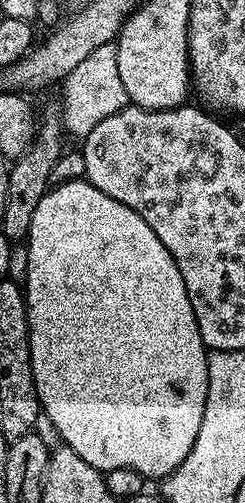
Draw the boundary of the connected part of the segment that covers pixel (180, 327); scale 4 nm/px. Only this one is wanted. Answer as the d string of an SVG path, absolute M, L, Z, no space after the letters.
M87 180L53 185L48 193L42 196L42 200L38 200L38 208L34 208L34 220L30 220L26 245L28 280L24 300L28 304L28 343L34 384L40 397L43 417L52 421L53 428L60 433L67 449L82 456L86 464L98 471L130 468L146 480L167 478L174 472L174 468L178 468L178 464L182 464L182 460L186 460L190 448L194 448L198 428L202 428L202 412L206 408L208 395L209 351L198 332L194 308L190 304L186 284L182 284L182 272L178 272L178 264L174 264L174 256L166 252L166 244L162 244L158 236L154 236L154 228L150 228L150 224L146 224L146 220L138 216L138 212L126 208L126 204L118 204L118 200L110 200L106 192L98 192L98 188L94 188L94 184Z

